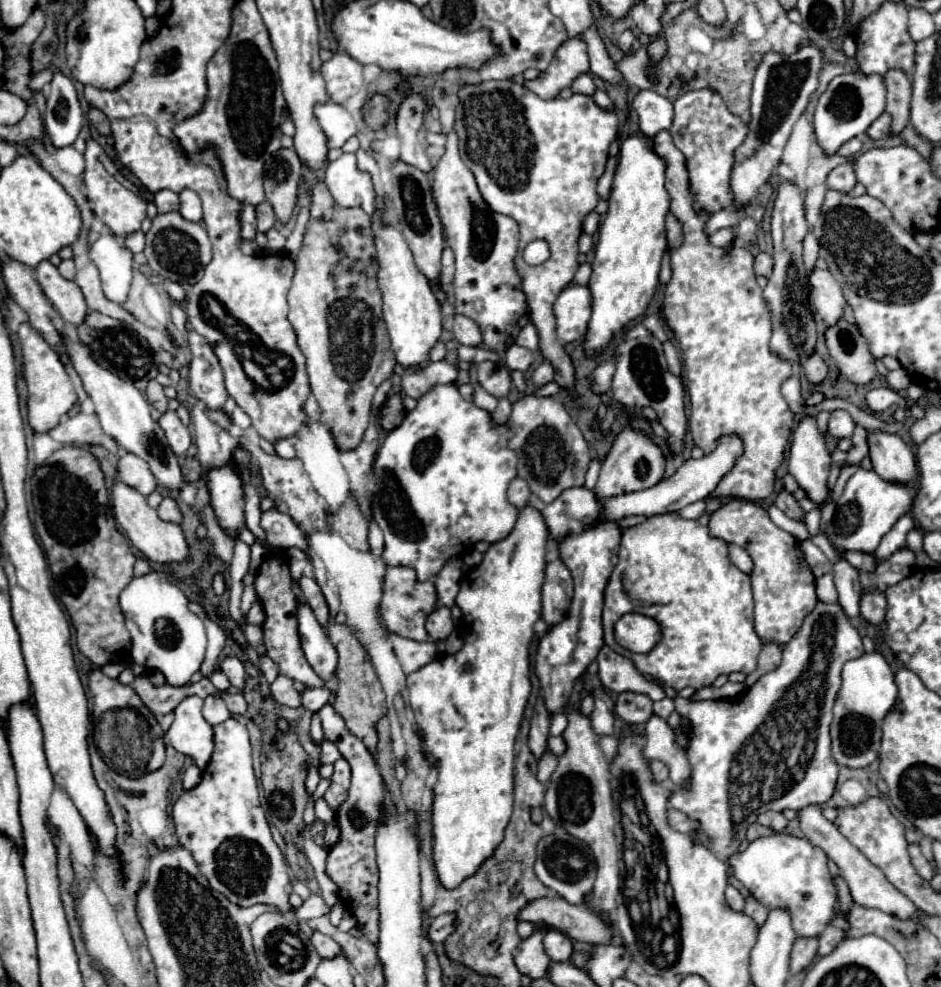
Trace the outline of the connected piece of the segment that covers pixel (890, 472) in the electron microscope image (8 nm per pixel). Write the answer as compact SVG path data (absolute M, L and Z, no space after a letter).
M871 433L869 441L869 457L873 461L873 471L887 481L913 487L919 473L911 447L897 435L889 433Z

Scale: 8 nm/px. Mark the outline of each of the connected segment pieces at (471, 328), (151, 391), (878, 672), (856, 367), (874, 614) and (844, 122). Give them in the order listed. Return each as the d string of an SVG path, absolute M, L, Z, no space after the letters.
M455 315L455 323L453 323L453 335L459 343L469 345L469 347L477 347L483 343L481 337L481 329L467 317L463 315Z
M155 379L149 381L149 385L147 385L147 389L145 389L145 397L147 397L149 405L155 407L157 411L161 411L161 413L167 411L167 397L165 397L165 393L163 393L163 387L161 387Z
M879 651L863 653L843 667L843 685L833 707L831 741L833 757L845 767L867 767L877 759L881 745L881 723L889 709L895 705L897 685L893 671Z
M841 319L837 325L825 331L825 343L839 371L851 383L867 385L877 375L875 359L869 353L867 341L863 339L857 327Z
M863 593L861 597L861 617L867 623L881 623L885 619L885 597L883 593Z
M861 71L843 73L831 79L827 91L819 97L815 109L815 135L827 153L835 153L845 141L865 133L869 125L885 111L887 89L883 75L865 75Z

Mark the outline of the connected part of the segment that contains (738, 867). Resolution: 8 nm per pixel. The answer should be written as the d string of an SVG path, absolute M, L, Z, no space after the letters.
M775 833L771 837L761 837L749 843L749 847L743 853L735 853L729 863L733 865L733 875L767 907L787 907L793 919L793 929L799 937L817 937L821 931L829 925L833 917L833 903L837 899L835 885L831 883L831 873L827 869L827 857L825 853L811 845L807 839L785 835L785 833Z

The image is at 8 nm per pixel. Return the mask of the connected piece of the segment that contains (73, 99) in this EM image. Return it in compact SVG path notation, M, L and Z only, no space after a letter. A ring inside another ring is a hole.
M55 71L51 81L51 101L45 111L45 131L53 147L63 149L75 143L83 127L83 111L73 83ZM59 107L59 113L55 113Z

